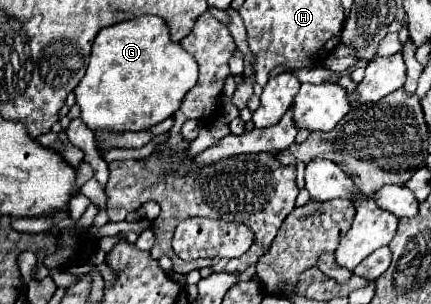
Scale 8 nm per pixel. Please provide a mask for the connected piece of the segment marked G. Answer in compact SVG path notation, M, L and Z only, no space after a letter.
M139 16L133 20L117 22L113 26L101 28L91 50L91 60L87 66L87 74L75 90L77 104L81 106L81 118L91 128L115 130L115 132L133 132L145 130L171 118L185 94L197 84L197 62L191 54L187 54L179 42L171 40L169 28L159 16Z

